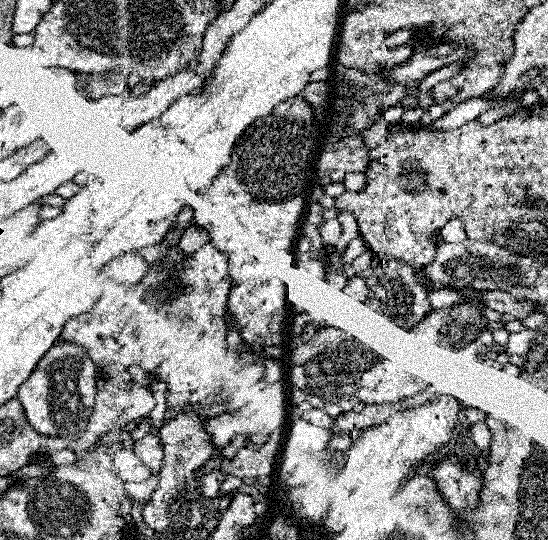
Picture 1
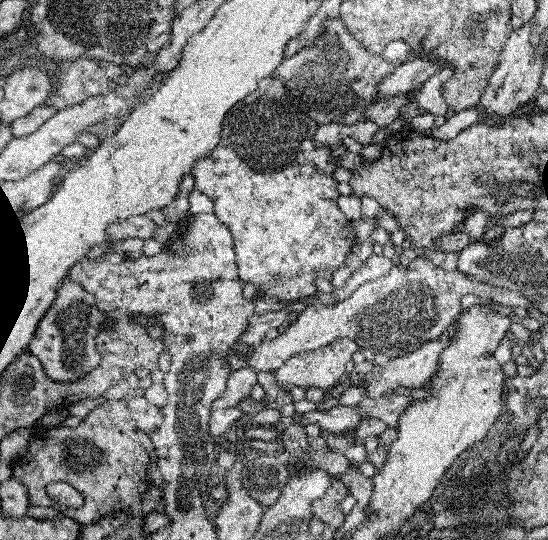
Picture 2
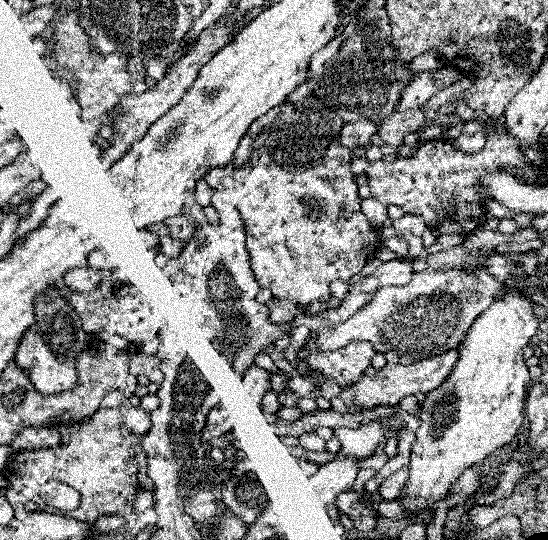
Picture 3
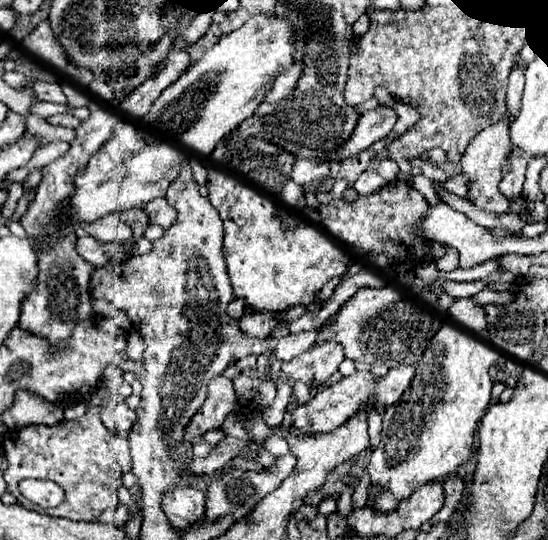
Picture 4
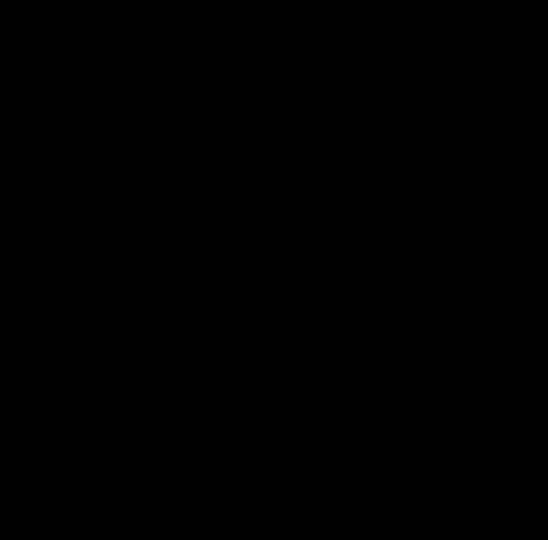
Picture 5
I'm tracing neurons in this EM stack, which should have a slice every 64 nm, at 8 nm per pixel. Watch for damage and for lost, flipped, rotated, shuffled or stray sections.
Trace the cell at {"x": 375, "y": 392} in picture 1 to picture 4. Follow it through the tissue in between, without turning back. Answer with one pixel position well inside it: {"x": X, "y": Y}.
{"x": 336, "y": 405}

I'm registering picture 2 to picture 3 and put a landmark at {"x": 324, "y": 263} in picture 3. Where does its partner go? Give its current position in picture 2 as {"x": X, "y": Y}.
{"x": 305, "y": 258}

